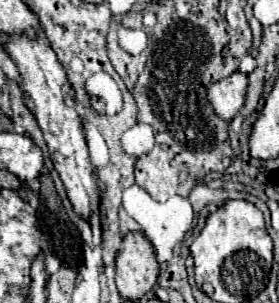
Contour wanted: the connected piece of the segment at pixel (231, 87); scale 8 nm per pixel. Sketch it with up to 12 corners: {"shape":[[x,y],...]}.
{"shape":[[242,72],[208,86],[208,100],[230,122],[246,102]]}

